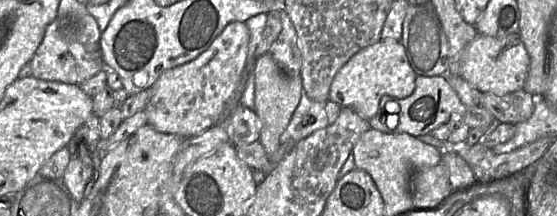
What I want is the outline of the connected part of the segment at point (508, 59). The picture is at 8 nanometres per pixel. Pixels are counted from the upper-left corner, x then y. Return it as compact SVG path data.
M519 32L502 37L477 34L463 53L460 76L482 93L504 95L524 88L529 66L530 59Z

